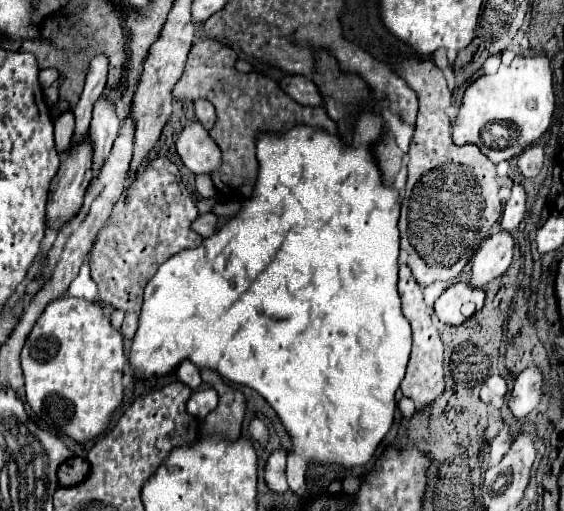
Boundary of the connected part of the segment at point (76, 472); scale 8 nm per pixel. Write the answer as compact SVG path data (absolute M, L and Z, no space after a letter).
M71 457L67 459L61 467L59 467L59 483L63 487L73 487L79 485L81 481L85 481L85 477L89 475L91 465L87 459L81 457Z

